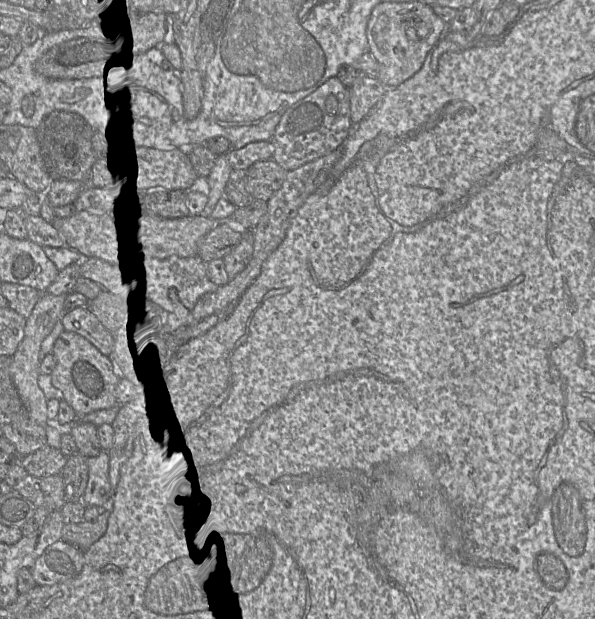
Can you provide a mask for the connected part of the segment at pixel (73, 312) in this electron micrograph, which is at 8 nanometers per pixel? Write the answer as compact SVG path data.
M88 306L67 309L61 319L64 330L75 332L91 344L103 355L108 356L113 350L113 339L110 331L100 322Z

